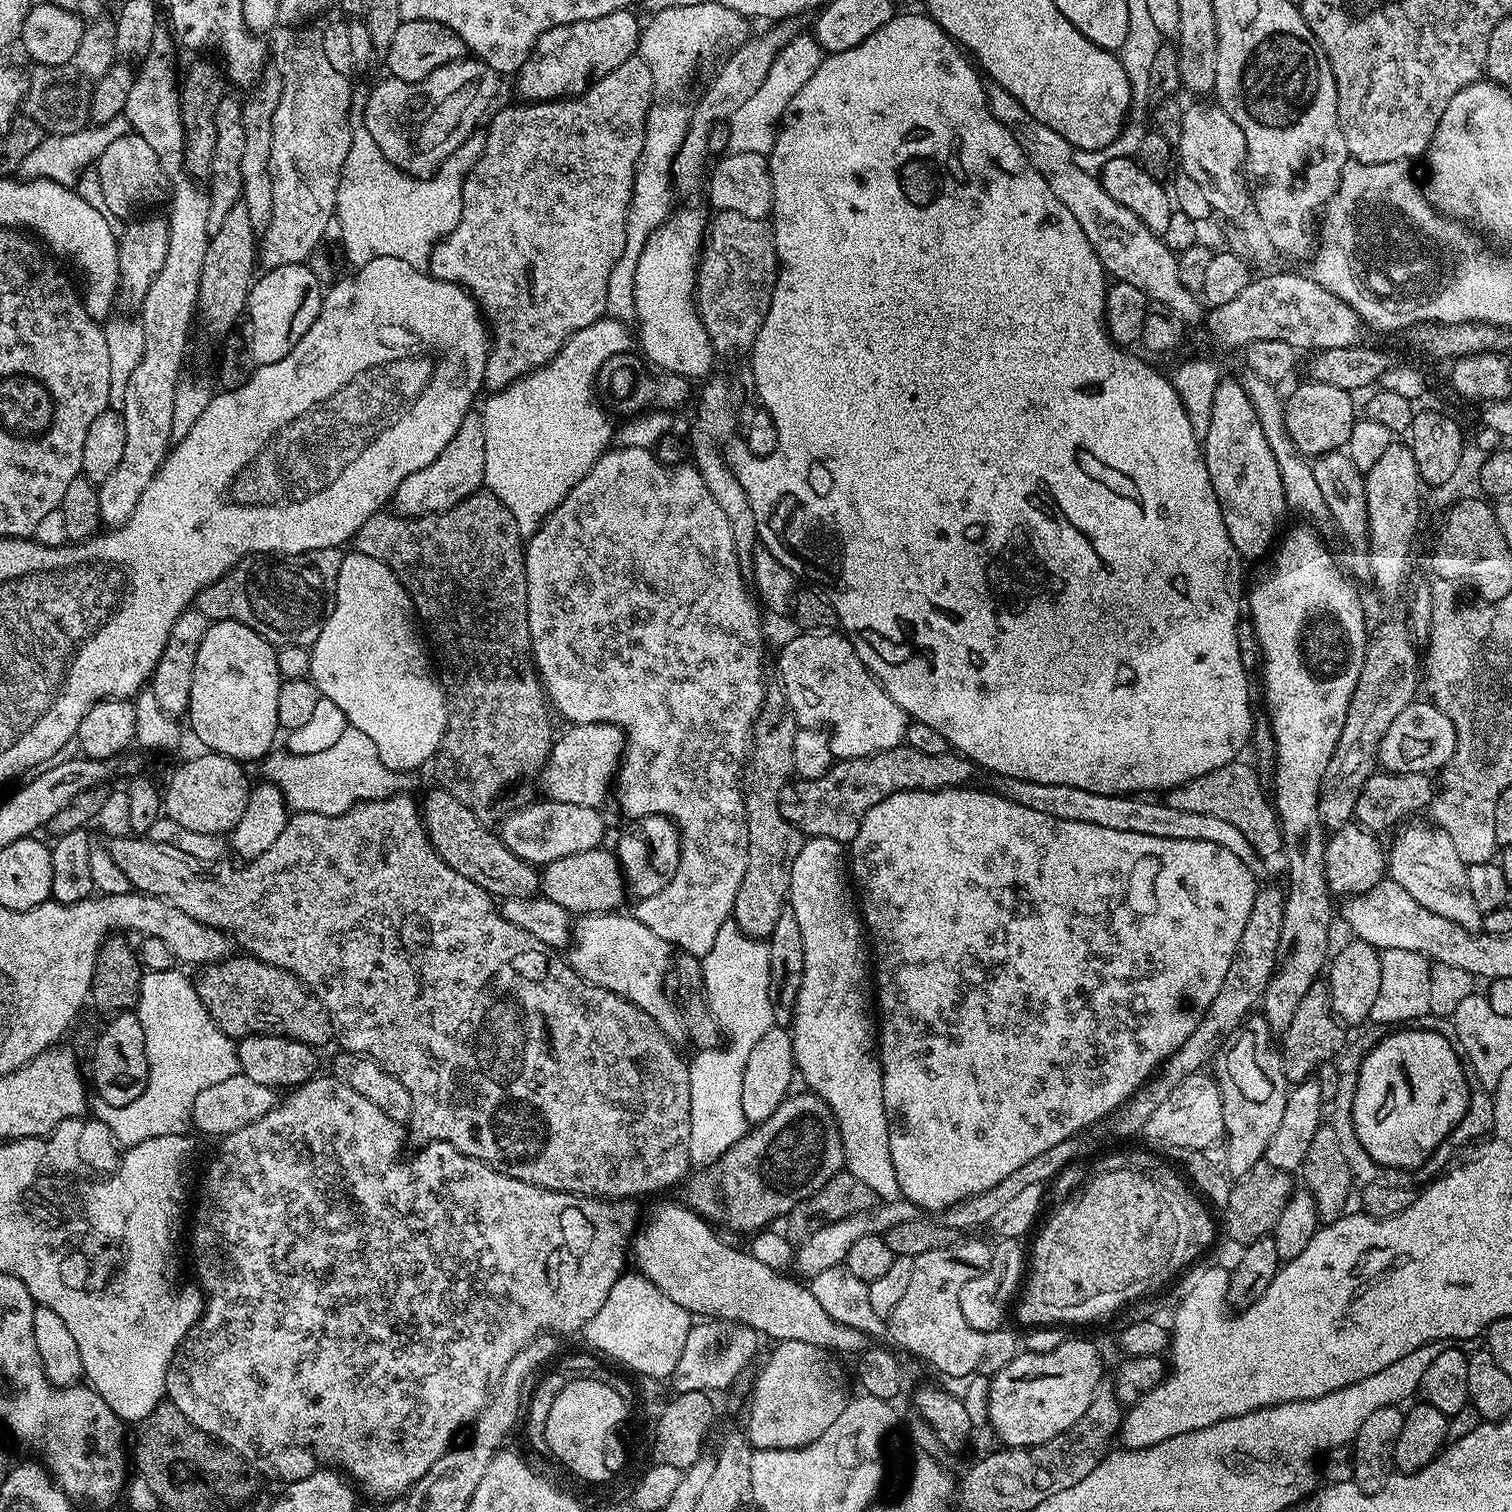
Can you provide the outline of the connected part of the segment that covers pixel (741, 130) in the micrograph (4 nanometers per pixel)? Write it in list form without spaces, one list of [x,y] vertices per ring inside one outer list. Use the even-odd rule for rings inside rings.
[[[811,35],[800,36],[784,45],[784,49],[778,53],[776,60],[770,66],[770,74],[766,74],[766,82],[755,94],[746,101],[746,106],[742,106],[734,113],[728,128],[728,144],[732,152],[742,154],[762,154],[768,156],[771,153],[780,120],[784,117],[786,106],[790,106],[790,98],[810,82],[810,77],[814,75],[814,70],[823,62],[825,53]]]

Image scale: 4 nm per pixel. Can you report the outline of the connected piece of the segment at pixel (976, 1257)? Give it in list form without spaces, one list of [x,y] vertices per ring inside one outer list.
[[[964,1240],[954,1242],[938,1250],[926,1250],[926,1254],[914,1259],[914,1271],[906,1295],[894,1306],[892,1315],[887,1317],[886,1332],[898,1347],[920,1360],[925,1360],[932,1368],[937,1368],[944,1376],[972,1376],[977,1372],[980,1376],[991,1378],[1002,1366],[1006,1366],[1018,1354],[1016,1336],[1012,1332],[997,1330],[995,1332],[979,1332],[962,1318],[962,1306],[958,1306],[958,1298],[962,1294],[962,1286],[978,1278],[990,1266],[992,1248],[980,1240]]]

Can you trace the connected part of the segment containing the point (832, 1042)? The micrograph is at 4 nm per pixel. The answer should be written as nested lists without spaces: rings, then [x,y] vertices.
[[[813,836],[805,839],[802,850],[798,850],[798,858],[794,858],[788,904],[802,929],[802,946],[806,946],[806,974],[802,974],[802,990],[798,990],[796,1011],[790,1021],[792,1049],[799,1079],[804,1079],[808,1083],[805,1085],[827,1102],[838,1122],[845,1169],[854,1174],[854,1178],[862,1178],[877,1198],[887,1202],[901,1199],[901,1194],[898,1174],[894,1174],[894,1162],[890,1158],[890,1130],[886,1106],[882,1102],[878,1028],[874,1023],[874,972],[870,967],[866,929],[850,891],[850,872],[845,856],[845,845],[834,838]]]

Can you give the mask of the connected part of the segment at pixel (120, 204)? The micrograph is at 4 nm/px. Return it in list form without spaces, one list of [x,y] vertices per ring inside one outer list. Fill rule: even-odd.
[[[135,134],[123,136],[118,138],[118,142],[113,142],[94,167],[101,182],[103,207],[109,217],[131,217],[136,214],[131,212],[154,203],[163,192],[165,195],[166,177],[158,162],[158,154],[154,154],[154,150],[150,150],[150,146],[146,146],[146,142],[142,142],[142,138]]]

